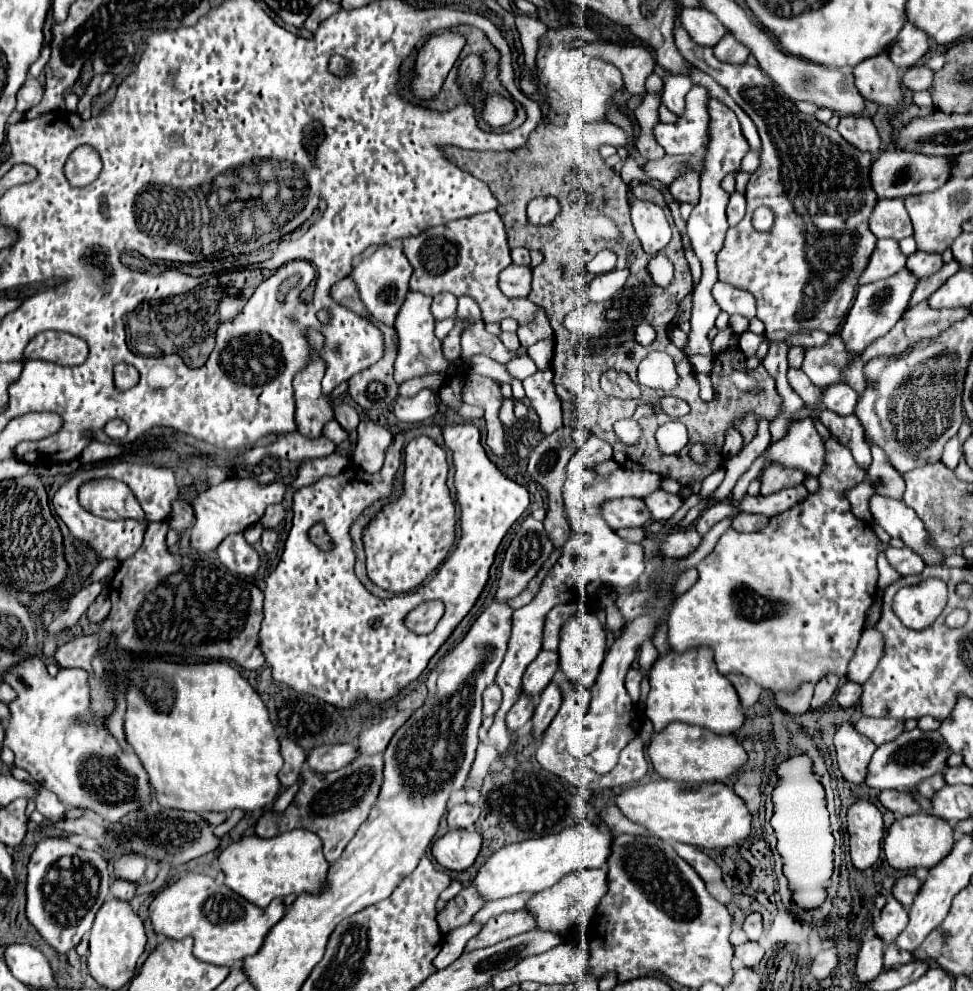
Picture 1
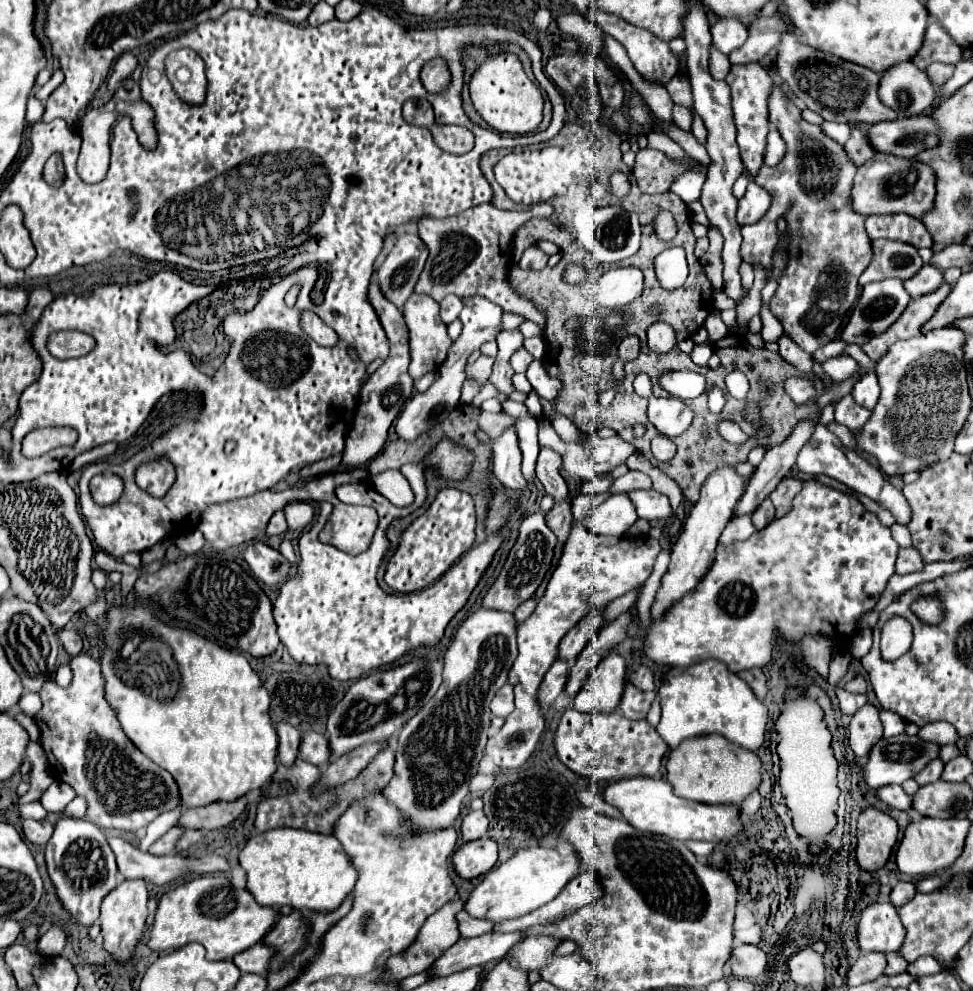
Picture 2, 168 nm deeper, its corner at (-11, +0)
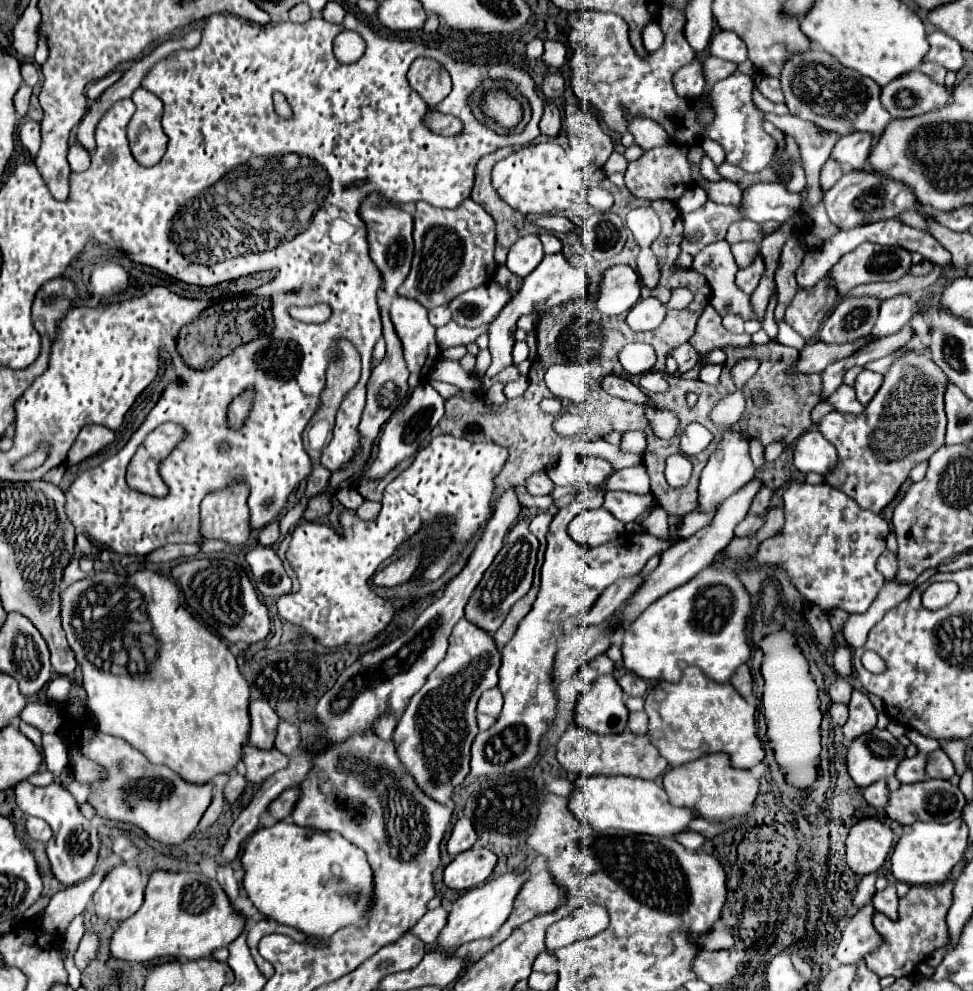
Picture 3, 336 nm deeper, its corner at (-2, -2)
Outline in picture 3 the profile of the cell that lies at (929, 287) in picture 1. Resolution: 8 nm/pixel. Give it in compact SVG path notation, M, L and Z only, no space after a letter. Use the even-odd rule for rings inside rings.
M863 337L855 343L843 343L843 345L827 345L827 343L815 341L799 351L797 365L791 369L791 373L805 373L805 375L821 373L827 365L831 365L843 357L849 357L857 349L865 347L867 343L869 343L869 337Z

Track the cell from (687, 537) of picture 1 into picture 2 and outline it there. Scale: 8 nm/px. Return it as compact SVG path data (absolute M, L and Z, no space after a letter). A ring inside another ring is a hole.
M748 515L734 517L734 519L728 521L728 527L724 527L724 531L720 533L720 545L728 545L728 543L734 543L734 541L748 539L754 531L756 529L754 529Z

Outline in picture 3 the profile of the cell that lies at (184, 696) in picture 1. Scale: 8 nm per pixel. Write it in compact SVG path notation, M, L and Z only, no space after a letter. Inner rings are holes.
M139 569L129 575L119 575L113 571L91 571L85 579L79 579L67 587L61 587L61 621L63 629L67 633L69 647L73 649L77 663L81 665L83 673L83 689L87 693L87 705L89 715L97 731L115 735L125 739L129 745L139 749L151 763L155 765L167 765L177 775L181 775L189 783L207 783L217 773L229 773L235 771L239 759L241 759L241 747L249 739L249 685L245 677L239 673L237 661L233 653L227 649L227 643L219 639L215 633L211 633L203 623L199 623L191 611L181 601L181 589L177 583L159 571L151 569Z

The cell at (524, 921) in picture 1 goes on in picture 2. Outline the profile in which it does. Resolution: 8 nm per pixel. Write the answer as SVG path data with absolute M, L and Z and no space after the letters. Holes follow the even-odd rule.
M522 931L516 933L486 933L480 937L460 939L454 947L450 947L436 963L434 975L450 975L474 965L484 965L498 961L506 955L506 951L522 939Z

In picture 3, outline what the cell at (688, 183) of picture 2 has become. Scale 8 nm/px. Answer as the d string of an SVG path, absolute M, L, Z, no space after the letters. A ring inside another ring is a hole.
M693 187L693 189L689 189L689 191L677 201L677 207L679 207L681 213L689 213L689 211L699 209L705 201L707 201L707 193L705 193L703 189L699 189L699 187Z

